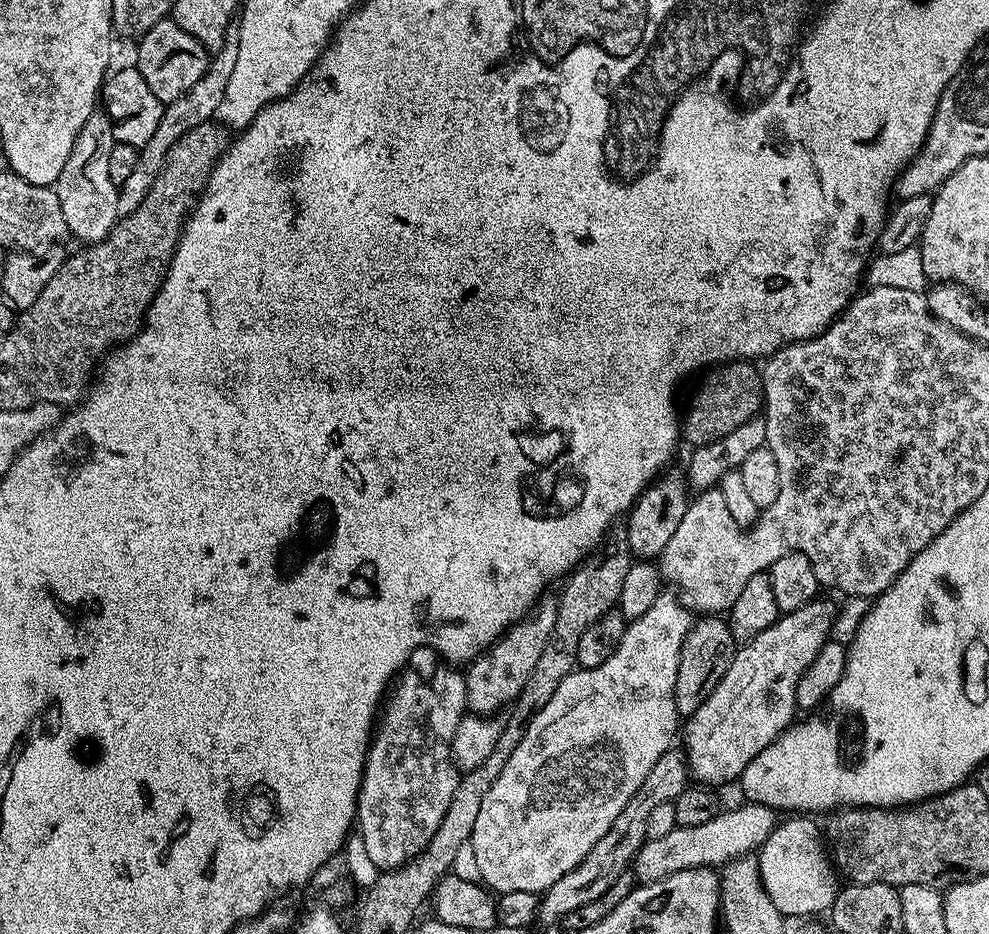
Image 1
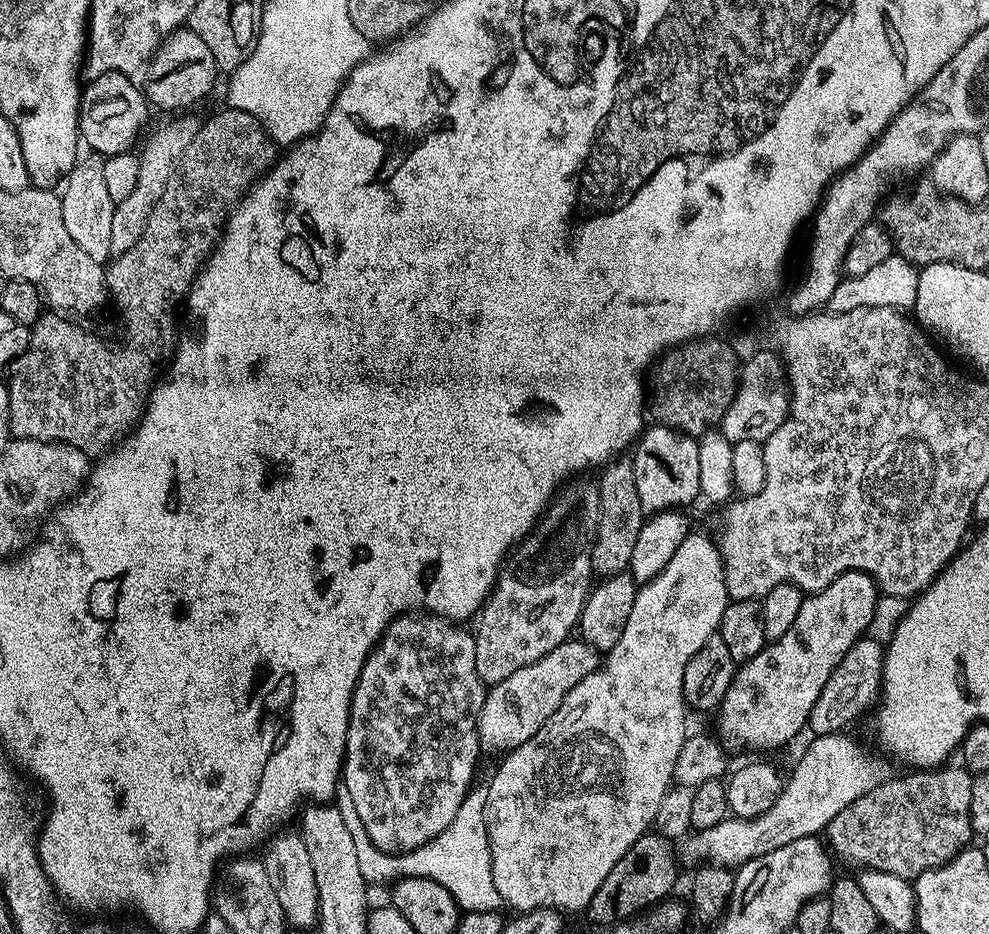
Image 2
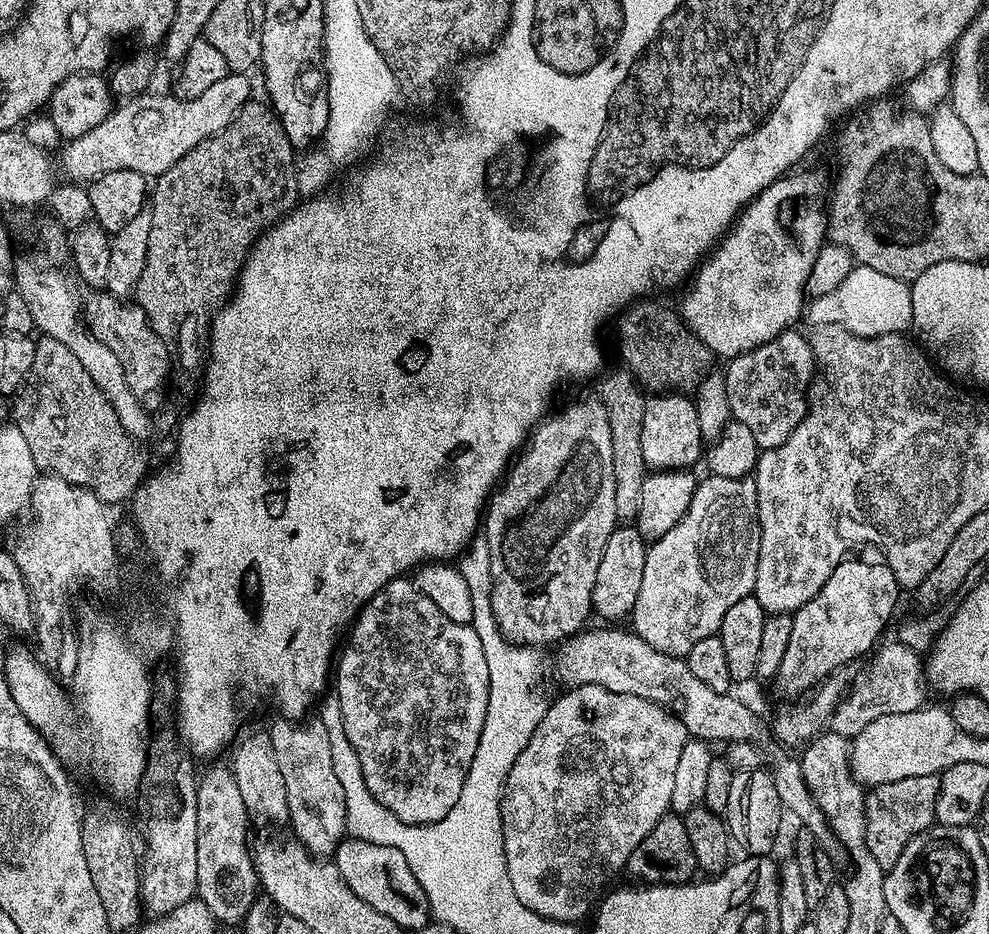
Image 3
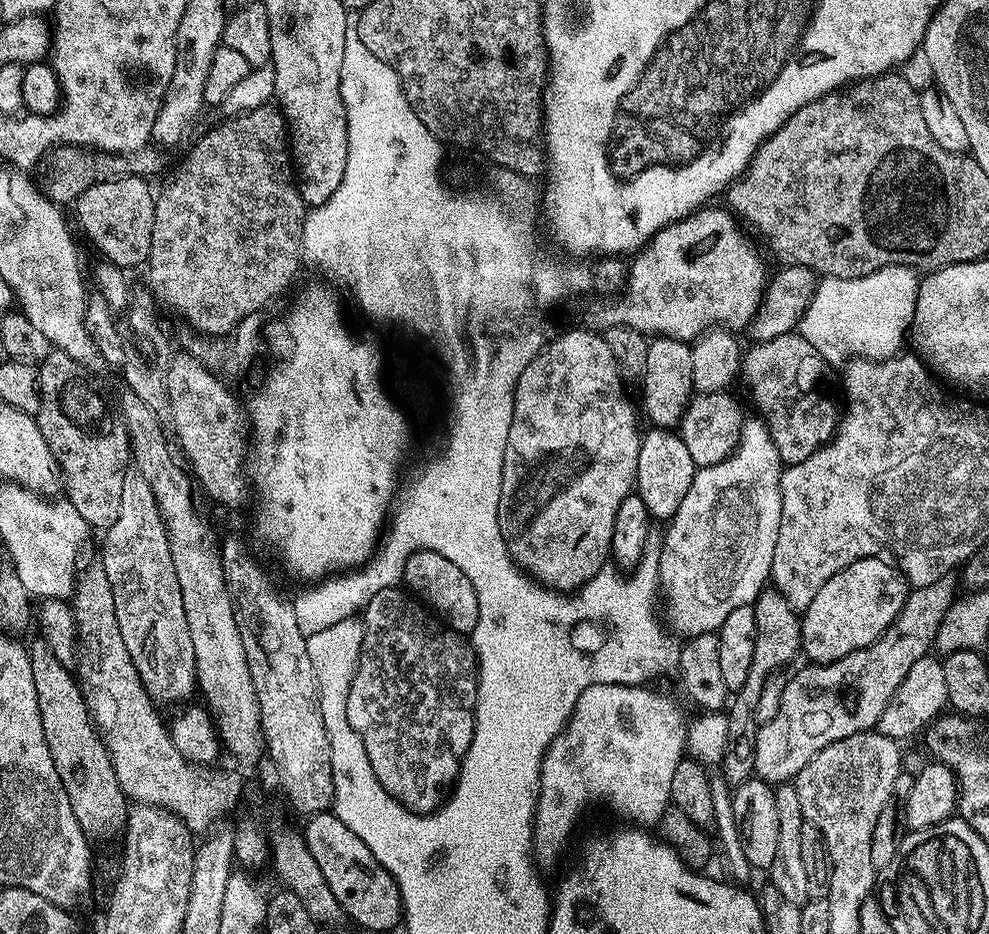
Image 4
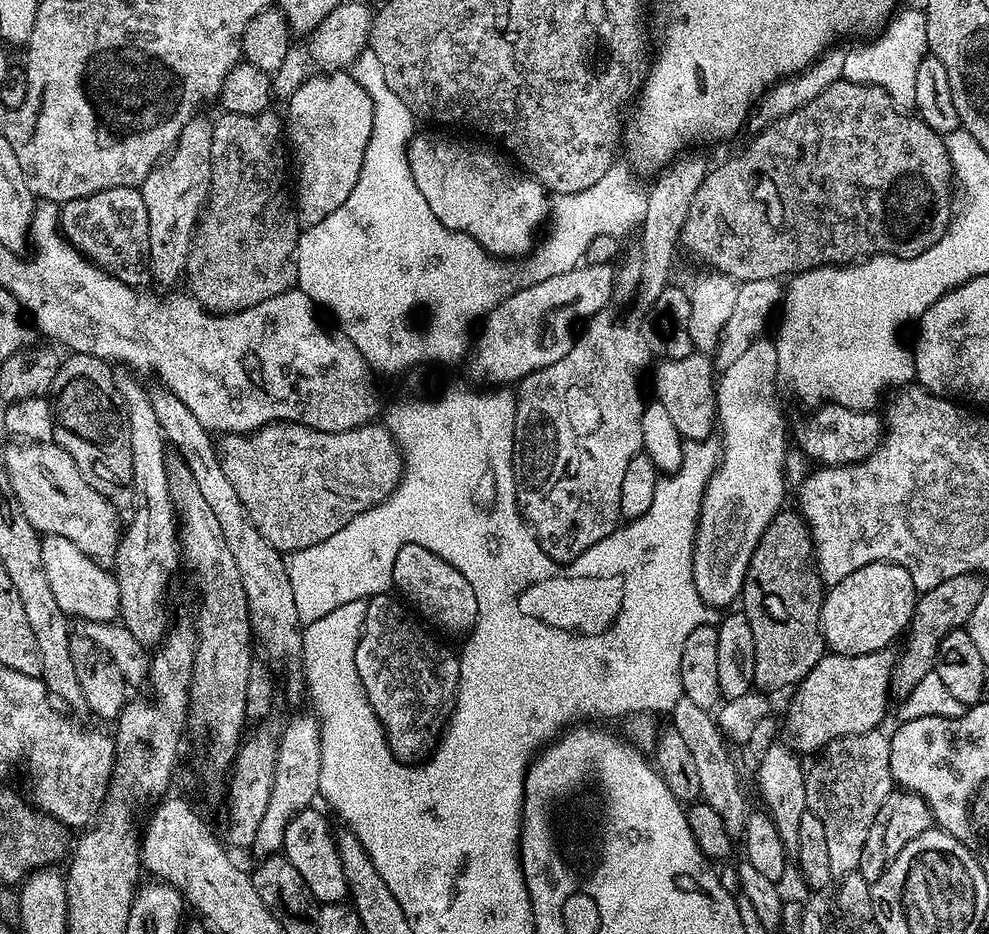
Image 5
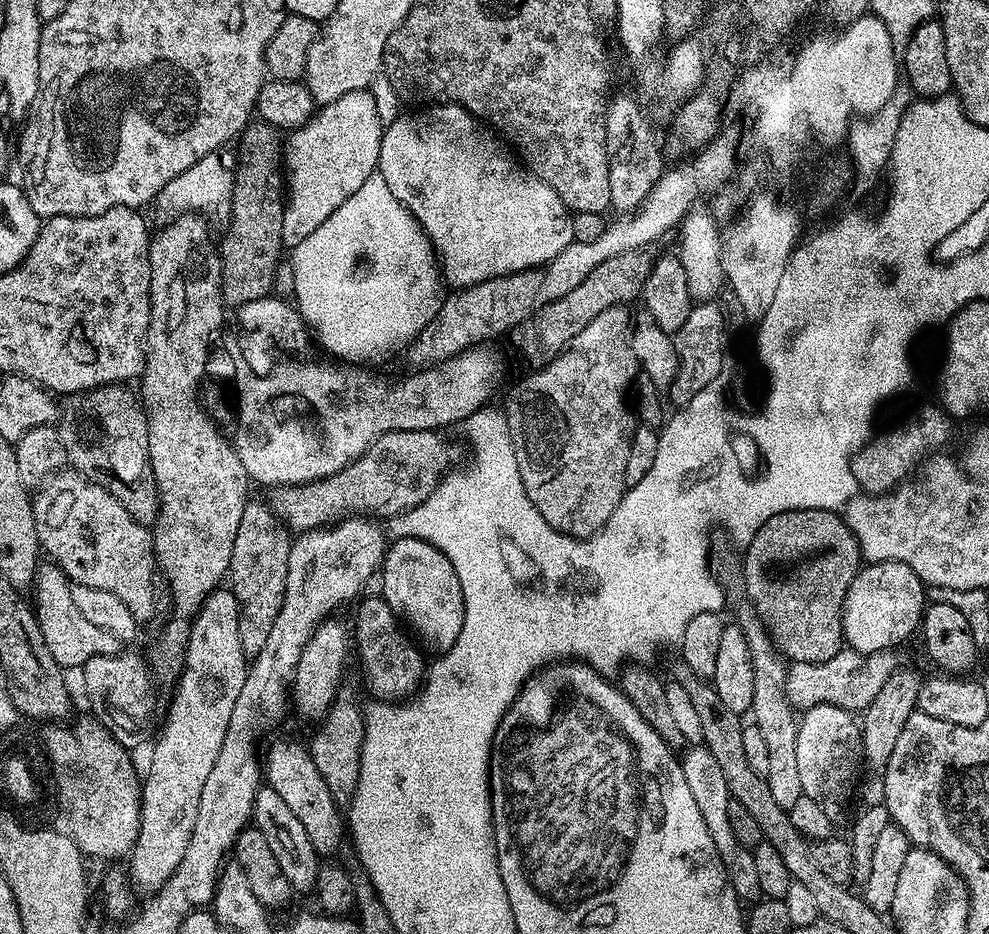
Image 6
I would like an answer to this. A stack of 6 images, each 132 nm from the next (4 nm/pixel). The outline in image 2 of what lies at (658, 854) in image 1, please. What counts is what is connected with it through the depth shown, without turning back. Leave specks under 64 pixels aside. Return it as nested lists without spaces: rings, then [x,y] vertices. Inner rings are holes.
[[[835,732],[825,736],[812,736],[809,739],[808,749],[800,756],[800,761],[796,764],[796,769],[792,772],[792,777],[787,777],[778,799],[766,810],[766,814],[758,814],[752,820],[738,820],[729,818],[718,822],[718,826],[710,826],[710,830],[701,832],[693,831],[684,837],[678,848],[678,856],[691,866],[700,866],[705,862],[710,864],[721,864],[723,868],[735,869],[737,866],[745,864],[756,856],[770,854],[770,850],[778,850],[778,846],[786,846],[786,842],[794,842],[798,838],[807,836],[820,836],[825,831],[828,823],[835,818],[850,802],[856,798],[861,798],[866,794],[866,790],[874,790],[882,782],[890,778],[888,772],[889,761],[871,760],[866,753],[860,749],[860,744],[856,740],[851,740],[848,734]]]

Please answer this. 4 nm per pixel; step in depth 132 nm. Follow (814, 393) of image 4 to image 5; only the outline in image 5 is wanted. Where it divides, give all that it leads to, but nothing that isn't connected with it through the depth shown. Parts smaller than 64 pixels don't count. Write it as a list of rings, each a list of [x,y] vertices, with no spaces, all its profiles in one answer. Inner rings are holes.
[[[841,404],[819,405],[800,424],[794,440],[799,451],[803,452],[809,461],[817,460],[820,466],[839,466],[854,464],[865,460],[880,445],[882,439],[882,420],[875,411],[855,412]]]

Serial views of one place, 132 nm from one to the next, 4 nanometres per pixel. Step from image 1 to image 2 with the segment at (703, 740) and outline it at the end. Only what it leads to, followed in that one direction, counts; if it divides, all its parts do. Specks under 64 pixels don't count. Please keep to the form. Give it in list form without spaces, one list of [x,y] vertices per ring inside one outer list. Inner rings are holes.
[[[844,572],[820,592],[805,595],[801,610],[786,634],[765,643],[764,649],[737,667],[736,677],[726,690],[718,709],[720,732],[718,739],[725,749],[732,748],[780,748],[788,744],[801,731],[807,729],[810,710],[826,686],[826,678],[842,662],[842,658],[867,633],[868,623],[874,615],[878,589],[871,576],[865,572]]]

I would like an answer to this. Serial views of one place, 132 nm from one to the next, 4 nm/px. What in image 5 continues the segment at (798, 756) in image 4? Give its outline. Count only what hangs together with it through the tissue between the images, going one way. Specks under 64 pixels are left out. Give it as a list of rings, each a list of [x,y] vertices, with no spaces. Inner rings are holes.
[[[891,647],[884,648],[881,652],[871,652],[862,655],[838,655],[827,653],[815,664],[814,670],[806,674],[804,680],[795,689],[796,697],[788,708],[788,728],[792,731],[790,744],[797,753],[819,753],[827,748],[828,743],[843,736],[853,736],[877,731],[886,714],[888,698],[892,696],[891,684],[898,663],[897,653],[892,653]]]

